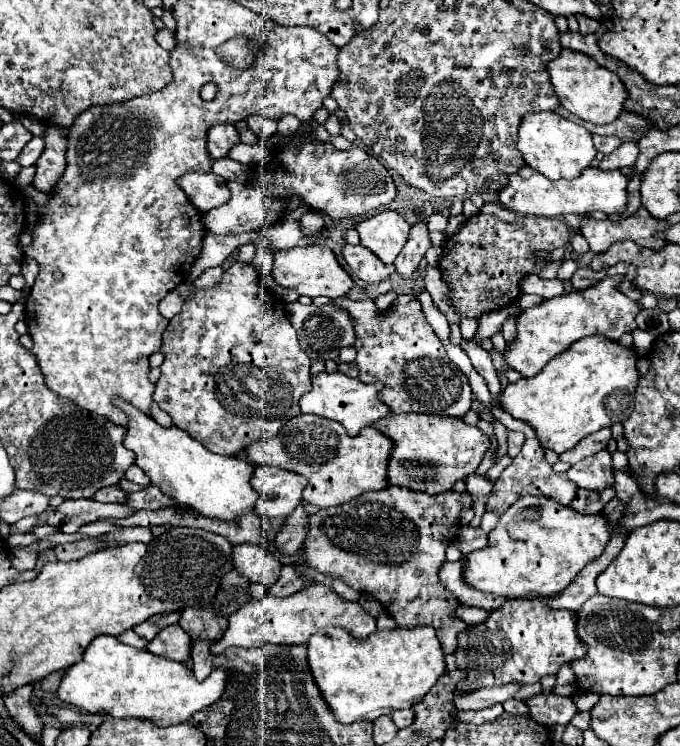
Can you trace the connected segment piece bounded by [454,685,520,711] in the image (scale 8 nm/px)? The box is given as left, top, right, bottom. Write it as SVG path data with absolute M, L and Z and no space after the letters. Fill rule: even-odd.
M508 685L508 687L490 687L490 689L478 689L474 693L466 693L466 695L454 695L454 707L456 709L486 709L492 707L496 703L504 703L506 699L512 699L514 693L518 691L518 685Z

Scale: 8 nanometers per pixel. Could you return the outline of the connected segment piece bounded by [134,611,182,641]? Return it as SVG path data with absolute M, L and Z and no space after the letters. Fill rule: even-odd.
M174 611L174 613L168 613L168 615L154 615L152 619L146 619L144 623L136 625L134 631L144 637L146 641L152 641L164 627L170 627L170 625L176 625L178 619L180 619L180 611Z

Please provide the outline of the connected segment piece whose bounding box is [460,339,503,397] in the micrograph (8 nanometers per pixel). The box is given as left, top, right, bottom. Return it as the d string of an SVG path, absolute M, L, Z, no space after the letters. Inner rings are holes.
M466 339L460 341L460 347L462 347L462 349L466 351L466 355L470 357L474 369L486 379L492 397L497 397L503 388L499 381L497 371L494 369L494 365L492 365L490 353L484 351L480 345L476 345L476 343L472 343L472 341L466 341Z

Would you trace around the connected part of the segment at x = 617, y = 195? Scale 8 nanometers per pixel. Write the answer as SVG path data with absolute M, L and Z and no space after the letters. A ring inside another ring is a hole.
M524 165L514 175L510 175L508 183L498 191L498 203L506 209L538 217L564 217L568 213L588 215L594 211L618 217L626 211L626 185L628 179L620 171L602 171L588 167L576 179L550 181L538 171L532 171L532 167Z

